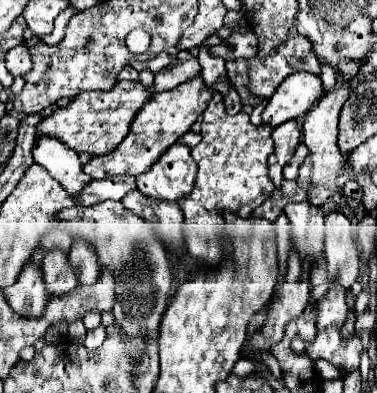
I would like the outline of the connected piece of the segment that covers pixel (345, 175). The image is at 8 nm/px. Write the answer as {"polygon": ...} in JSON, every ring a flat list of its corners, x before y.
{"polygon":[[343,59,339,63,341,77,337,77,335,89,325,91,325,95,307,113,307,117,303,121,303,143,309,147,309,155,299,169,297,183,301,189,307,191,307,201,313,205,323,205,323,201,327,201,335,193,341,193,343,185,349,181,349,175,351,175,345,167,345,155,341,155,341,151,337,149,337,123,339,123,339,111,341,111,341,107,347,101,349,91,351,91,349,85,355,79,355,75,359,73,359,65,361,63,353,63,353,61]]}

